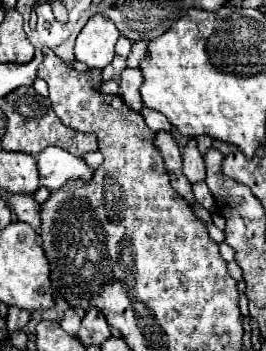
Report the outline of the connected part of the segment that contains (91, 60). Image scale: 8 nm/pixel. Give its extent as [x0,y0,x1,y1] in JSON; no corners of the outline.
[75,16,119,70]

